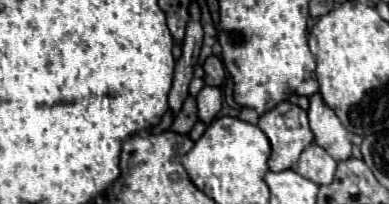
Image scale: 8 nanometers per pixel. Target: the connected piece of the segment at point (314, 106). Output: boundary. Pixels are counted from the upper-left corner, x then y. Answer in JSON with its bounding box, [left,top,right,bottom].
[309,94,351,162]

